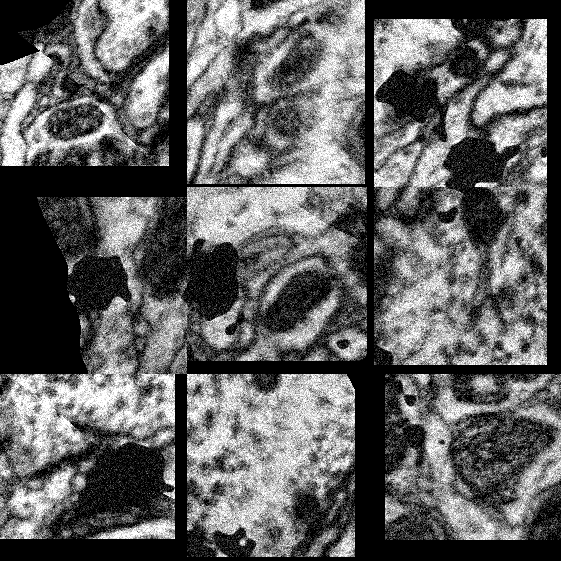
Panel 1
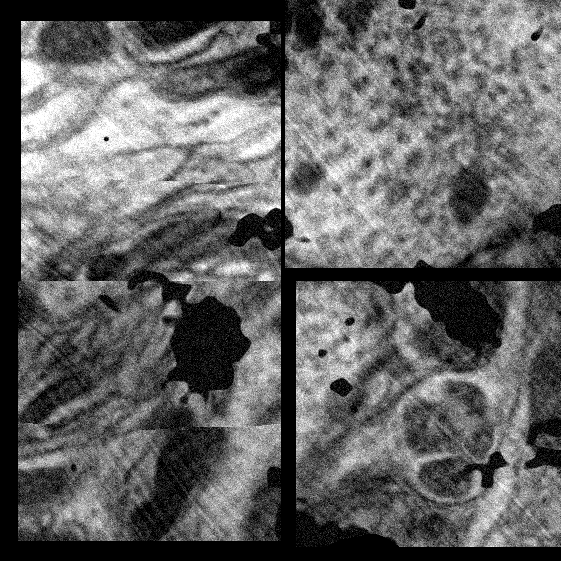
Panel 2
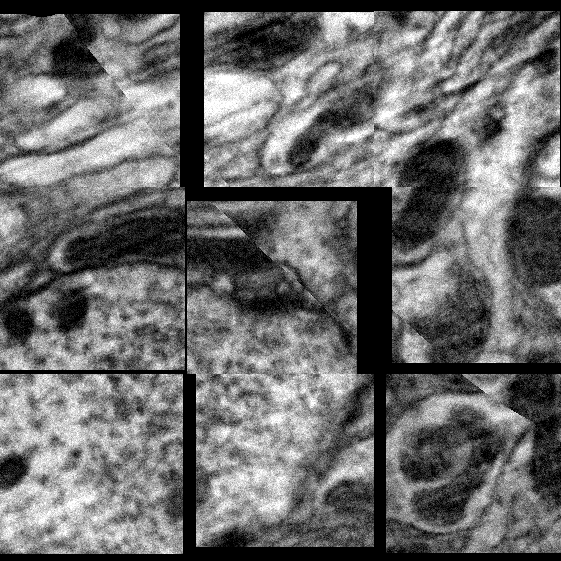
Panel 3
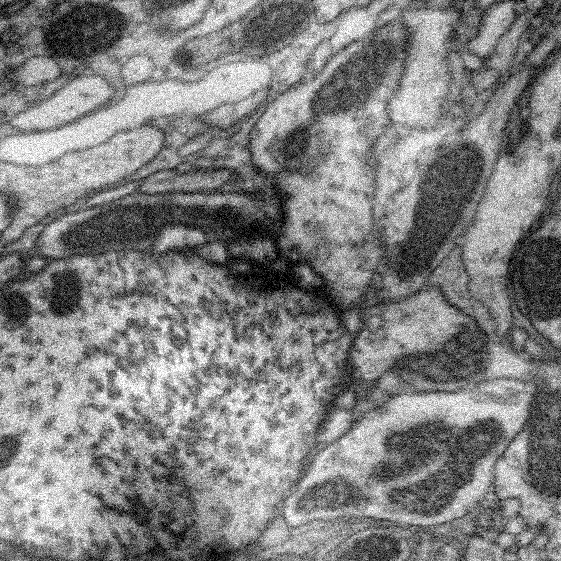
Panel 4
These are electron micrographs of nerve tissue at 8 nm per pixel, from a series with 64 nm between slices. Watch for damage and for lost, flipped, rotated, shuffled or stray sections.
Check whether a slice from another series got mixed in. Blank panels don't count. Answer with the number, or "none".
none

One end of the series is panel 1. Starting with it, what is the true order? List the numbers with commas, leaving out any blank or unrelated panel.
1, 2, 3, 4

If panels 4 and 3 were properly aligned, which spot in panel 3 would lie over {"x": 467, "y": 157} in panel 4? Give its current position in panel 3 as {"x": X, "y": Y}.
{"x": 441, "y": 150}

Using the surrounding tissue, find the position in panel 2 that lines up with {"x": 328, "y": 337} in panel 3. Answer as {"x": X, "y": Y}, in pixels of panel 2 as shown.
{"x": 360, "y": 305}

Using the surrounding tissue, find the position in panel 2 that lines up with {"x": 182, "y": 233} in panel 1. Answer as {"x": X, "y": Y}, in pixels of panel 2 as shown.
{"x": 172, "y": 474}

